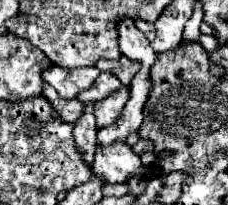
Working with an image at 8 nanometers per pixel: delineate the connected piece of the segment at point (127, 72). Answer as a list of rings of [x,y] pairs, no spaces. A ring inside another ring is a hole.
[[[121,56],[119,60],[99,60],[99,64],[95,64],[95,68],[99,68],[101,72],[113,72],[121,80],[121,84],[129,86],[131,78],[139,70],[139,64],[135,64],[129,58]]]

